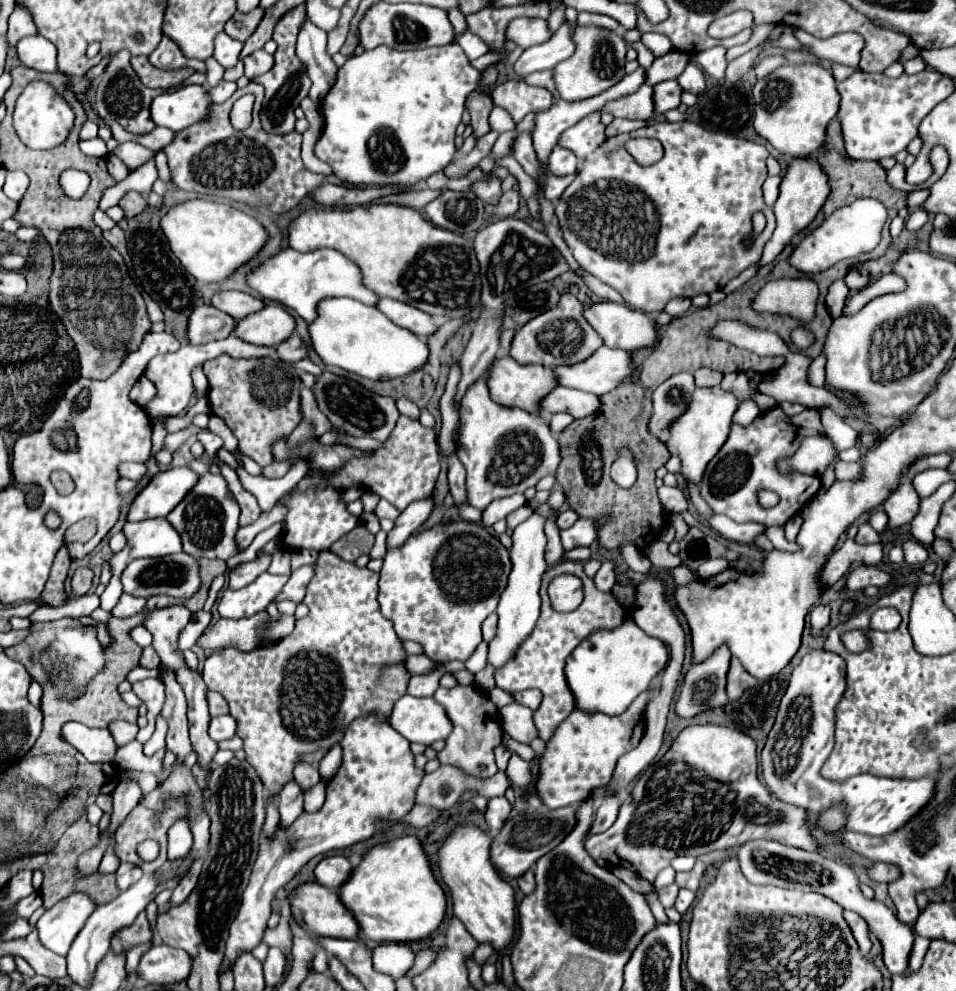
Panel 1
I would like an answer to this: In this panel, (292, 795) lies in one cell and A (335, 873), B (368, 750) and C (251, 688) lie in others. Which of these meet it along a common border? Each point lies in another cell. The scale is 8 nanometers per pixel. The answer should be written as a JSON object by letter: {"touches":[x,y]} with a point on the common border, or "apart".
{"A":"apart","B":{"touches":[292,822]},"C":{"touches":[283,787]}}

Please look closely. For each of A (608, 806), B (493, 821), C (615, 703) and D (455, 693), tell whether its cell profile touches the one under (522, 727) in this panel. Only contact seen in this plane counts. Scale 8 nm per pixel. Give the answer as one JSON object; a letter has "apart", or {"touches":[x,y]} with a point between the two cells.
{"A":"apart","B":"apart","C":"apart","D":{"touches":[499,720]}}

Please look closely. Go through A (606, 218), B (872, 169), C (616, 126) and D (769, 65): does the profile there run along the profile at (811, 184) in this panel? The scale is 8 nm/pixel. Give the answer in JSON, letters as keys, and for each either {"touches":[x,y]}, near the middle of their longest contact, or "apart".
{"A":{"touches":[771,235]},"B":{"touches":[828,180]},"C":"apart","D":"apart"}

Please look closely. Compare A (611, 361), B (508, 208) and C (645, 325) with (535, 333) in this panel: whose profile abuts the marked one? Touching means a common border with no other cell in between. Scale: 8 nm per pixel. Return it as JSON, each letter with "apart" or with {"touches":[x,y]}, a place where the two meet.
{"A":{"touches":[579,362]},"B":"apart","C":{"touches":[591,325]}}

